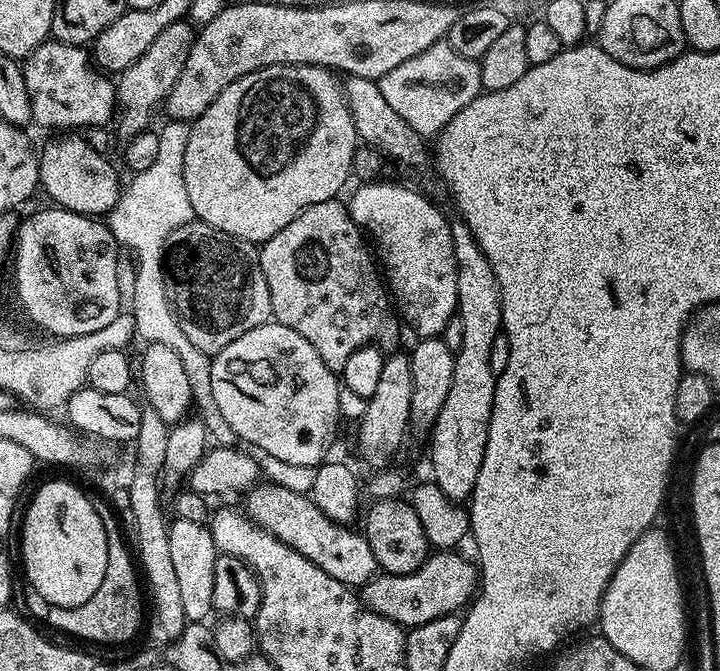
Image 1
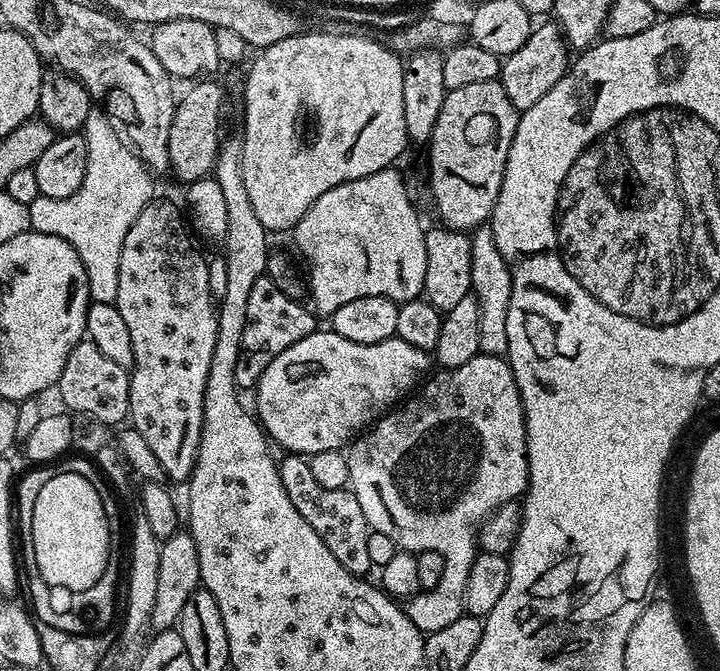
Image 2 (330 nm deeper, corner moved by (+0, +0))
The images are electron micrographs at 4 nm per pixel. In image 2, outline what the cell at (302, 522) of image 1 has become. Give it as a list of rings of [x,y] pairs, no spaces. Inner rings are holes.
[[[481,354],[462,366],[437,373],[404,402],[404,408],[386,412],[372,427],[355,437],[345,453],[350,473],[349,489],[356,498],[374,496],[374,500],[390,500],[390,516],[392,512],[408,516],[406,532],[430,532],[430,544],[446,548],[438,584],[417,592],[402,604],[410,622],[417,624],[425,634],[440,630],[461,616],[470,566],[478,551],[480,525],[502,503],[519,501],[528,489],[524,408],[520,405],[520,395],[507,359]]]

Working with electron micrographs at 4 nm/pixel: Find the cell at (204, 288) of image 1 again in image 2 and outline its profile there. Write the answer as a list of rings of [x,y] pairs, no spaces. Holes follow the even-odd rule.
[[[263,274],[254,282],[253,289],[250,290],[249,302],[246,303],[245,329],[242,330],[240,346],[243,354],[237,359],[237,373],[244,375],[245,372],[249,378],[259,376],[261,365],[251,364],[247,356],[265,355],[264,357],[267,357],[269,354],[282,351],[283,348],[289,348],[294,342],[317,331],[317,317],[307,307],[304,309],[302,305],[300,300],[282,294],[282,290],[278,290],[276,283],[269,280],[267,275]]]

